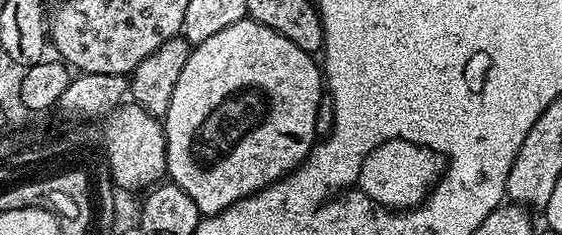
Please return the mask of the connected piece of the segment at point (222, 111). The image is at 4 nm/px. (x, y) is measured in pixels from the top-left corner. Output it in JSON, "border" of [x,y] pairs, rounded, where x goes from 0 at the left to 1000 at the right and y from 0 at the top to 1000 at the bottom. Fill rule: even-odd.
{"border":[[[443,81],[413,98],[413,115],[399,115],[399,132],[384,132],[384,149],[375,149],[370,166],[363,166],[363,183],[343,196],[336,213],[333,264],[327,268],[327,294],[320,306],[320,336],[313,349],[313,379],[306,387],[304,438],[299,443],[297,481],[292,494],[295,736],[308,783],[335,813],[342,864],[349,864],[354,911],[390,906],[413,881],[427,847],[477,800],[489,770],[511,753],[520,723],[528,719],[552,638],[559,630],[566,583],[562,566],[564,472],[577,400],[577,311],[568,264],[564,277],[559,255],[560,247],[553,230],[527,200],[527,183],[520,183],[520,166],[505,166],[505,149],[484,132],[484,115],[470,115],[463,94]]]}

